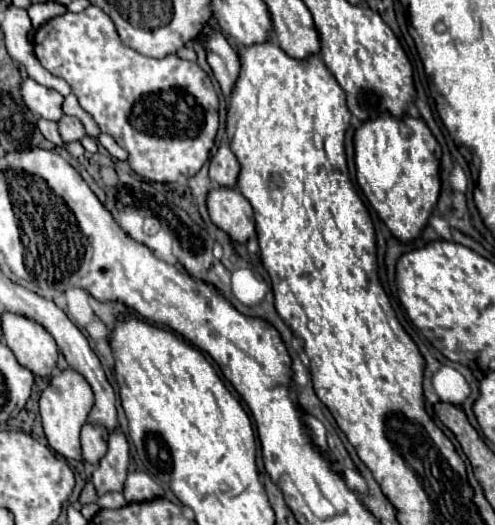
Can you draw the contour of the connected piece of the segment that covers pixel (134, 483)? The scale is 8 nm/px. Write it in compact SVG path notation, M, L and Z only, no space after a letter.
M133 471L127 475L123 495L127 503L143 503L163 497L163 489L145 471Z

